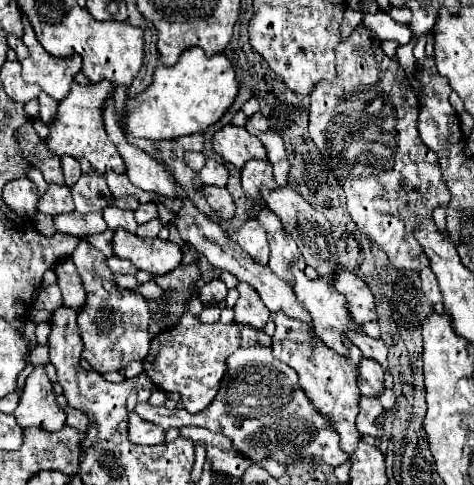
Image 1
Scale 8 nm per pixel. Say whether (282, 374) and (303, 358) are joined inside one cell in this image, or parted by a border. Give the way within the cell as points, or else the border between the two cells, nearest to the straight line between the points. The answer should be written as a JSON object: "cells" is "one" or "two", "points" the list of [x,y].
{"cells":"two","points":[[271,347],[272,355],[278,361],[291,367],[298,374],[299,386],[302,387],[304,393],[310,398],[312,405],[321,414]]}

